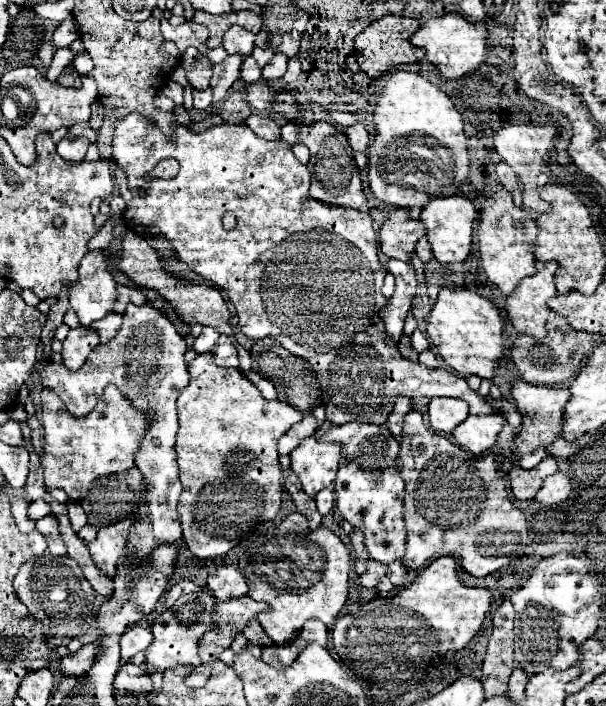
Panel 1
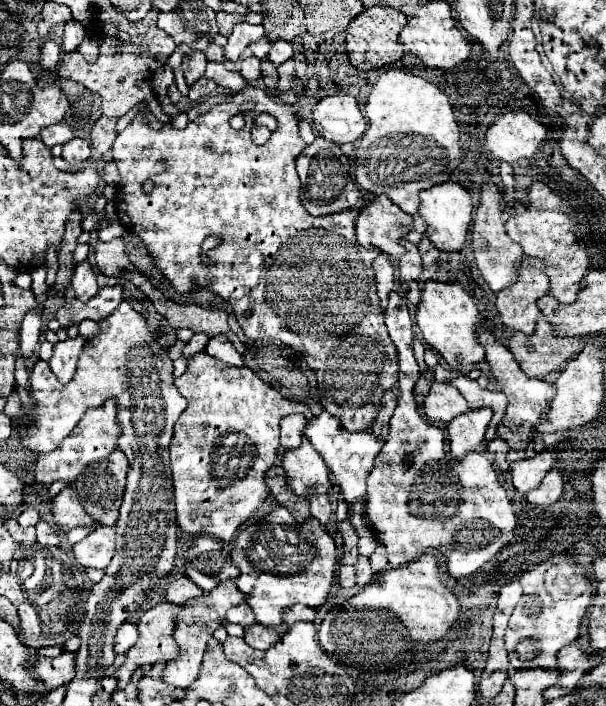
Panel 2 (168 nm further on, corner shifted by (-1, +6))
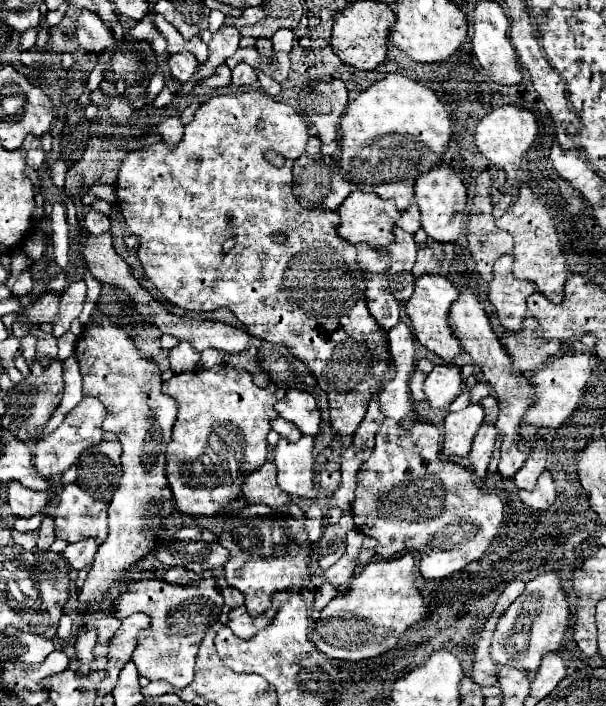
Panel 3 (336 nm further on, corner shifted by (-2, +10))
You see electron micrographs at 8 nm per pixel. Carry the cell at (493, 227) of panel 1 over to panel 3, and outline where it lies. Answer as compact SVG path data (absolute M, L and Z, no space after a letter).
M476 196L472 200L472 212L466 224L466 240L470 254L476 260L476 270L486 282L490 282L496 258L502 254L512 254L514 246L512 236L496 228L490 198Z

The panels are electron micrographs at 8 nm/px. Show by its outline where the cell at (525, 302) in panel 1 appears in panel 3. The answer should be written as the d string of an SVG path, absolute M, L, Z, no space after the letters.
M500 256L494 264L494 278L490 282L488 298L496 308L500 324L518 332L526 318L526 298L536 290L530 282L520 282L512 276L512 256Z

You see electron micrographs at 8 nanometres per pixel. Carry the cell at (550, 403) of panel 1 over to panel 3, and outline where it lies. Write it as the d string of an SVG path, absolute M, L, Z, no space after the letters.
M466 286L460 290L458 300L450 306L448 324L450 324L452 334L460 340L460 346L472 356L474 364L480 366L484 380L494 388L494 396L498 398L498 404L500 404L496 428L504 436L502 442L508 442L508 446L512 446L512 442L518 442L518 438L520 438L518 436L520 434L520 418L524 416L524 410L528 408L528 404L532 404L532 398L534 398L532 384L522 374L514 374L514 370L510 366L510 358L506 356L506 350L500 346L500 340L492 332L490 320L484 312L482 304Z

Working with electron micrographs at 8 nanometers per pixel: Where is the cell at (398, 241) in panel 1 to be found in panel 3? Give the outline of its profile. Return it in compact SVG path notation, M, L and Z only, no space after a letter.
M360 190L350 192L350 196L338 206L336 214L340 216L338 224L338 234L350 244L360 244L366 242L370 246L386 246L392 242L392 228L396 226L396 220L400 218L400 210L396 210L394 202L376 198L376 194L362 194Z

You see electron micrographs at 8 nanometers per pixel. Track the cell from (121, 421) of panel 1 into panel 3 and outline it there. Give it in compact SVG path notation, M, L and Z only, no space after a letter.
M82 398L82 402L68 412L64 422L54 432L42 436L36 442L34 462L36 462L38 474L46 478L54 478L66 472L72 464L76 464L82 450L86 450L88 446L96 446L102 440L102 420L104 418L106 418L106 410L98 398Z

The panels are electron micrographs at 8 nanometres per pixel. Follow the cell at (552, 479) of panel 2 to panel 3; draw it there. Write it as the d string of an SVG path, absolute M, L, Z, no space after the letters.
M544 472L538 478L534 490L520 490L519 497L525 505L533 510L544 511L550 508L556 500L556 489L550 472Z

